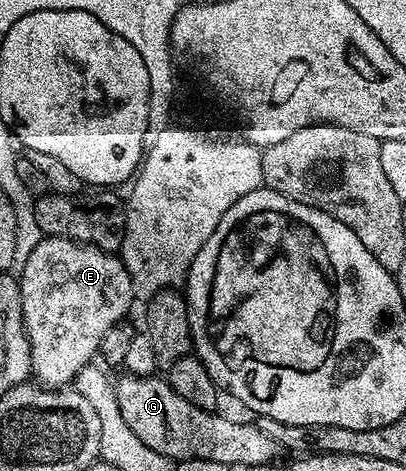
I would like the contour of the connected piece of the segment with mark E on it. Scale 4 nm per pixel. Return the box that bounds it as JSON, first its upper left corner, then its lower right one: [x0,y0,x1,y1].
[20,236,135,390]

